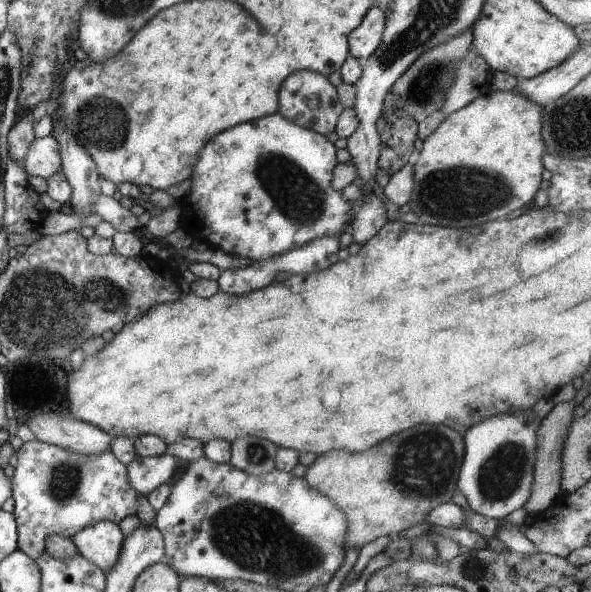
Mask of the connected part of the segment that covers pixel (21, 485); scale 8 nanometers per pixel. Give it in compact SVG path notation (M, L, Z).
M23 441L15 451L17 464L10 480L13 511L18 531L18 550L30 559L36 559L45 552L44 542L48 536L59 535L69 539L82 528L99 521L111 521L116 525L125 516L135 515L137 510L136 490L129 484L125 465L116 460L110 452L98 455L82 455L41 441Z

